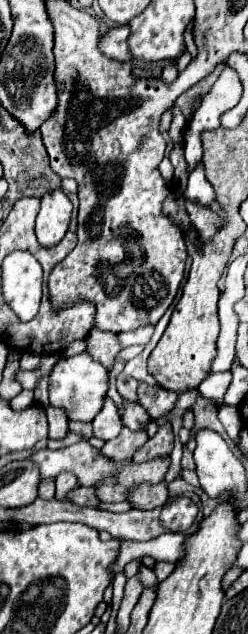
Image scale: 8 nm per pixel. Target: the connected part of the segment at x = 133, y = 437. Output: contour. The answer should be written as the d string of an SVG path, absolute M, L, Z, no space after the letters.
M122 426L122 432L114 438L114 440L108 440L106 444L104 444L104 448L102 448L102 452L108 456L108 458L112 458L112 460L126 460L126 458L132 458L132 454L134 454L134 450L138 448L138 446L142 446L144 442L148 440L148 434L144 432L144 430L140 430L140 432L132 432L130 428L126 428L126 426Z

